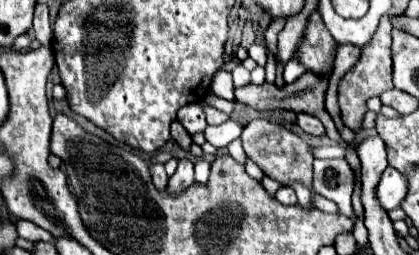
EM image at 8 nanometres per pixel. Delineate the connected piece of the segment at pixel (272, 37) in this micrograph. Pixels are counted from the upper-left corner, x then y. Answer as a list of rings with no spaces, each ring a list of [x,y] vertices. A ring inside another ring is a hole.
[[[286,18],[275,19],[265,32],[267,47],[274,56],[277,54],[278,34],[283,29],[286,21]]]

